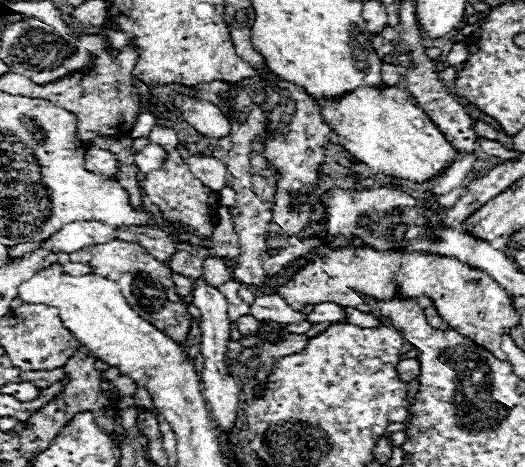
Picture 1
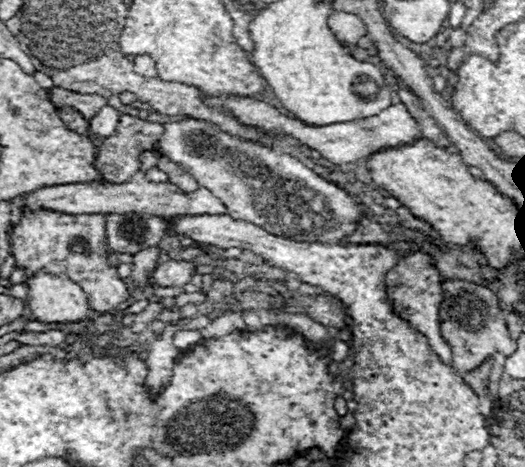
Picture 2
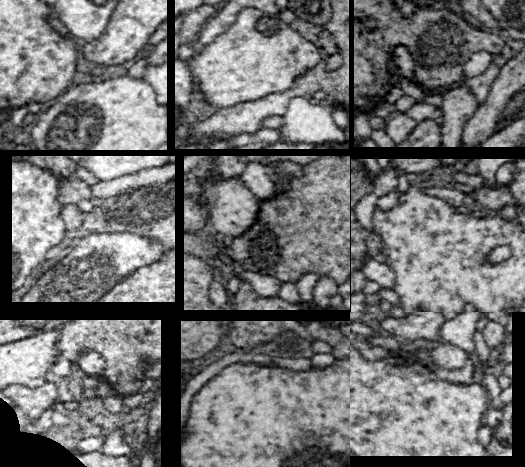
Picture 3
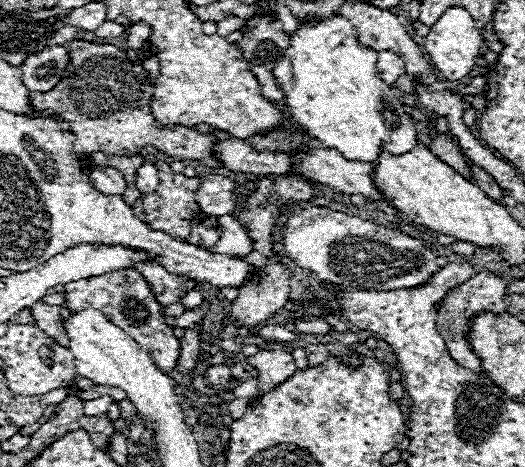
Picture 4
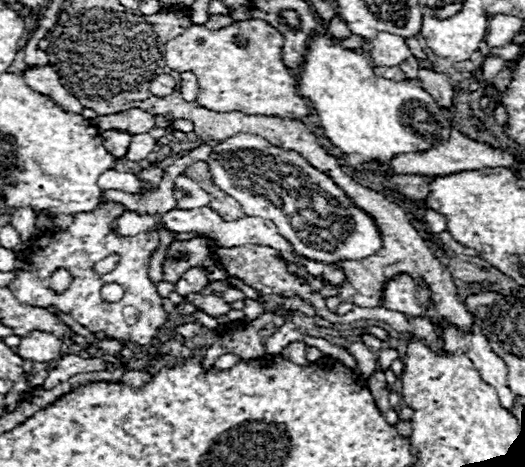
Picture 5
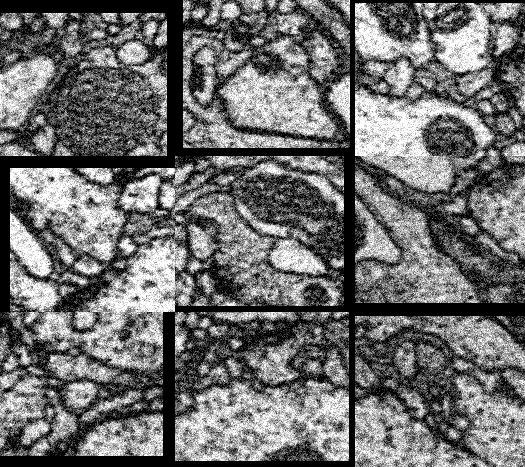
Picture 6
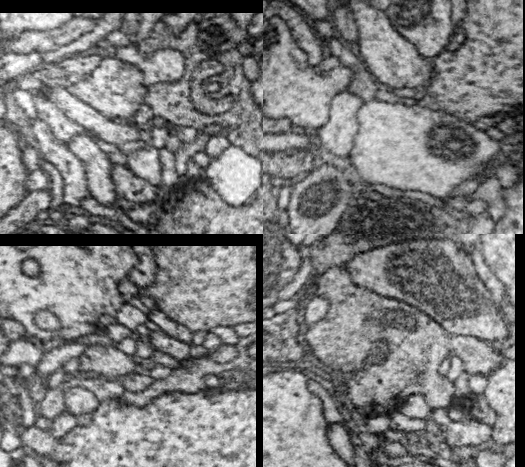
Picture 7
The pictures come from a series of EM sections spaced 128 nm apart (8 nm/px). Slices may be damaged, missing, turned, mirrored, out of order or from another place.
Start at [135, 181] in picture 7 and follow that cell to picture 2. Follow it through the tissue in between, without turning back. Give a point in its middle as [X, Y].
[74, 121]

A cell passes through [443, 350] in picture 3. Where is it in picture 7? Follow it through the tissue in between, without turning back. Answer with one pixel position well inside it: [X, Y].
[81, 402]

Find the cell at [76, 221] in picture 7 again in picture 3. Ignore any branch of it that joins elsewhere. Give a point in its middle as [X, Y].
[455, 199]

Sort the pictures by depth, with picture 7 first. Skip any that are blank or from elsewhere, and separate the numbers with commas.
7, 3, 6, 5, 2, 4, 1

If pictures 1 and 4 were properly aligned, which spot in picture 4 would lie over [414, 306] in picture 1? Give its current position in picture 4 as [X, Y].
[427, 339]

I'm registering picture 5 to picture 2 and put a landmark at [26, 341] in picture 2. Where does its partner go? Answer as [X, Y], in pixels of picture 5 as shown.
[75, 368]

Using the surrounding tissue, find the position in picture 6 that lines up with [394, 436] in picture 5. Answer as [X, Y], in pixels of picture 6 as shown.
[446, 450]

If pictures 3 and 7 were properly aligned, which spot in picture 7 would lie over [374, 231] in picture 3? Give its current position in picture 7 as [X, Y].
[149, 266]

